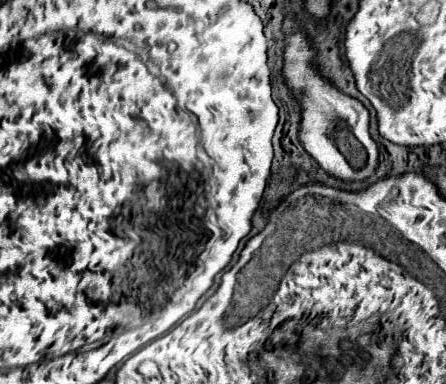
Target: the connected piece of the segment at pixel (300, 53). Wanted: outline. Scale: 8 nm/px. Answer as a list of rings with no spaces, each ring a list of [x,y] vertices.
[[[289,16],[283,24],[287,36],[285,46],[285,80],[301,96],[303,120],[299,138],[303,148],[319,162],[319,166],[337,180],[363,182],[371,178],[379,166],[379,150],[369,134],[369,112],[359,100],[339,92],[333,84],[323,80],[311,62],[313,52],[303,34],[297,34],[295,20]]]

